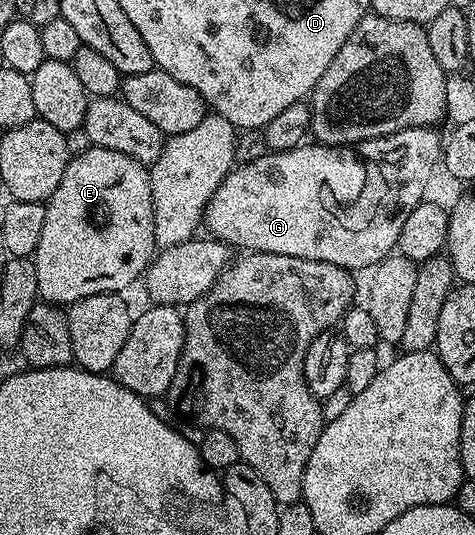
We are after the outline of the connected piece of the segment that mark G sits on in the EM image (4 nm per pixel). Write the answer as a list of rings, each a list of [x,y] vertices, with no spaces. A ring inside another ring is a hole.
[[[433,127],[405,128],[375,140],[364,140],[357,147],[307,142],[292,150],[284,150],[283,152],[267,151],[266,156],[258,156],[255,160],[248,161],[247,164],[239,163],[230,169],[228,175],[220,182],[216,194],[212,194],[212,198],[208,202],[204,217],[204,228],[210,231],[207,233],[213,239],[221,240],[223,244],[233,246],[235,249],[237,249],[236,247],[242,248],[238,250],[271,252],[272,254],[284,254],[292,258],[319,260],[320,262],[335,264],[347,270],[355,270],[354,268],[373,269],[375,264],[386,259],[397,249],[400,230],[404,230],[404,222],[408,218],[408,214],[412,214],[412,210],[416,210],[416,206],[422,203],[427,195],[426,187],[429,186],[430,179],[434,176],[434,163],[437,165],[441,161],[444,151],[443,137],[438,137],[434,131]]]

